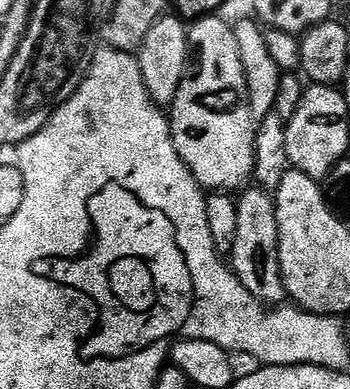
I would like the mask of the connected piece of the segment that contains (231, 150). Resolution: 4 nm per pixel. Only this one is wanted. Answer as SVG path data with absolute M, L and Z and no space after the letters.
M209 16L191 23L188 31L188 71L184 73L176 99L171 104L170 125L174 148L178 156L182 156L186 168L190 168L199 186L208 192L240 192L253 181L256 173L254 144L257 123L252 117L252 109L248 103L246 76L242 68L242 56L238 56L236 31L222 19L220 16Z

